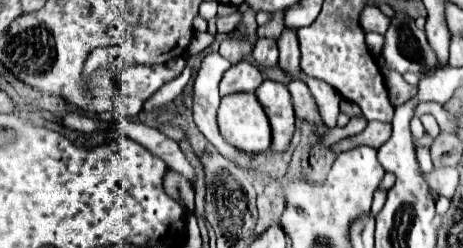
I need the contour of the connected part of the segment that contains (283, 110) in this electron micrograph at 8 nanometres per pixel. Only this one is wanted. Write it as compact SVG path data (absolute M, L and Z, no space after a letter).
M264 80L258 86L256 96L272 126L272 148L278 152L284 152L294 132L294 110L292 110L290 92L280 82Z

